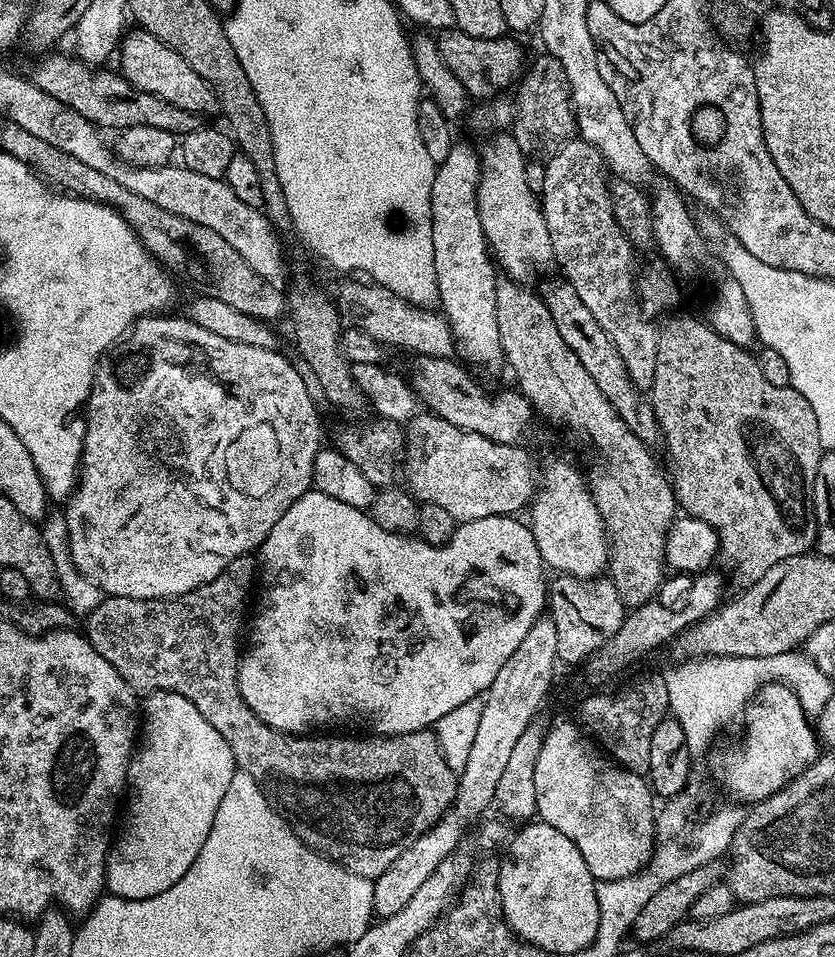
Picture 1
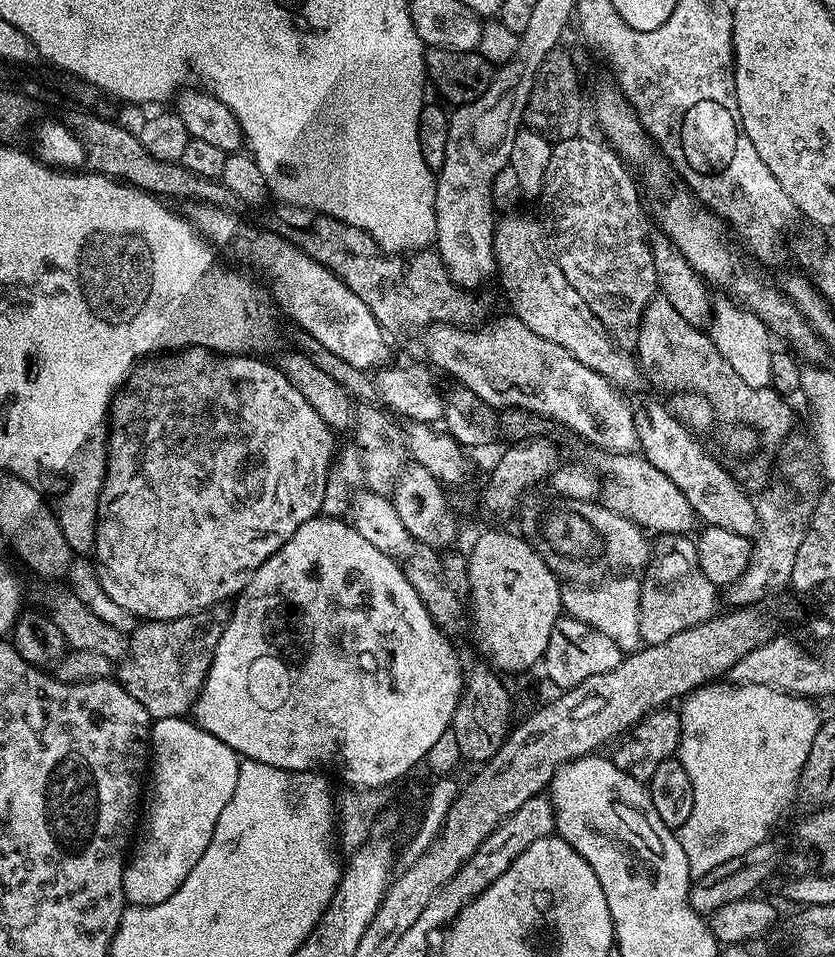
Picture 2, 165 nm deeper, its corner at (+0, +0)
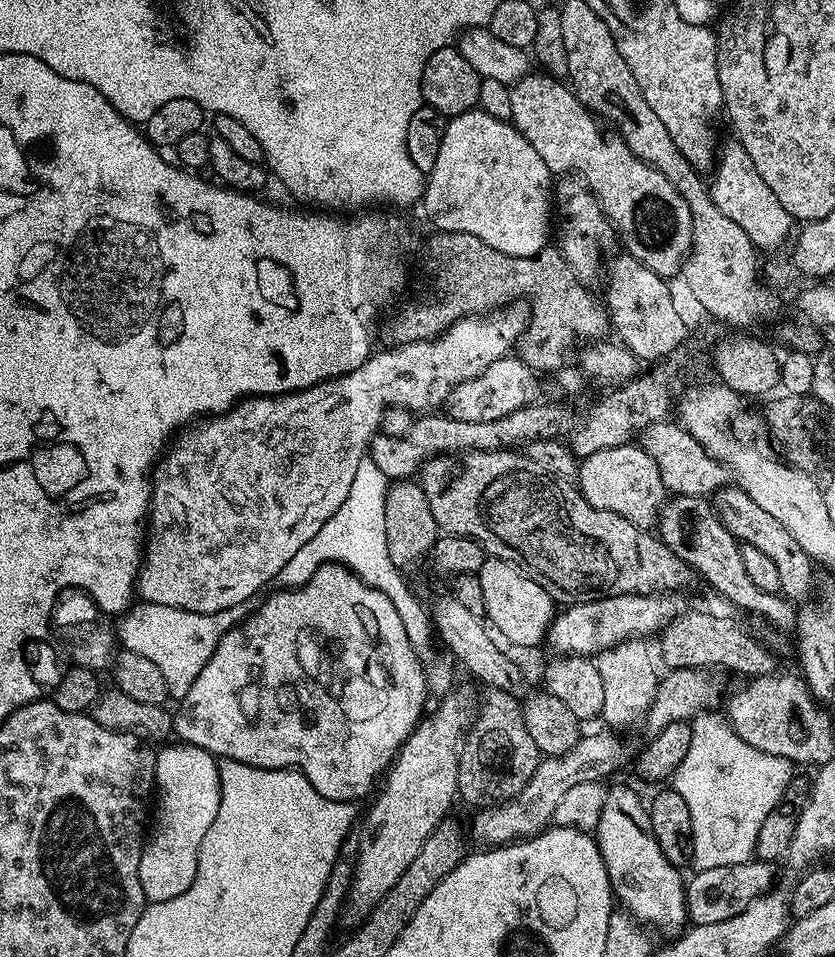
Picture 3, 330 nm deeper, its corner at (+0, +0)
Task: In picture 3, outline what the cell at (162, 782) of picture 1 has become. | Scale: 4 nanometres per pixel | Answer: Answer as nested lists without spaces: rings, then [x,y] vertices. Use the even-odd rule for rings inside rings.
[[[173,743],[169,748],[156,752],[154,815],[150,820],[150,831],[138,866],[138,878],[142,878],[144,899],[148,904],[170,902],[170,898],[178,898],[178,894],[186,894],[186,890],[190,890],[198,870],[198,850],[202,846],[202,838],[206,838],[206,830],[210,830],[214,818],[218,818],[220,764],[217,757],[196,745]]]

